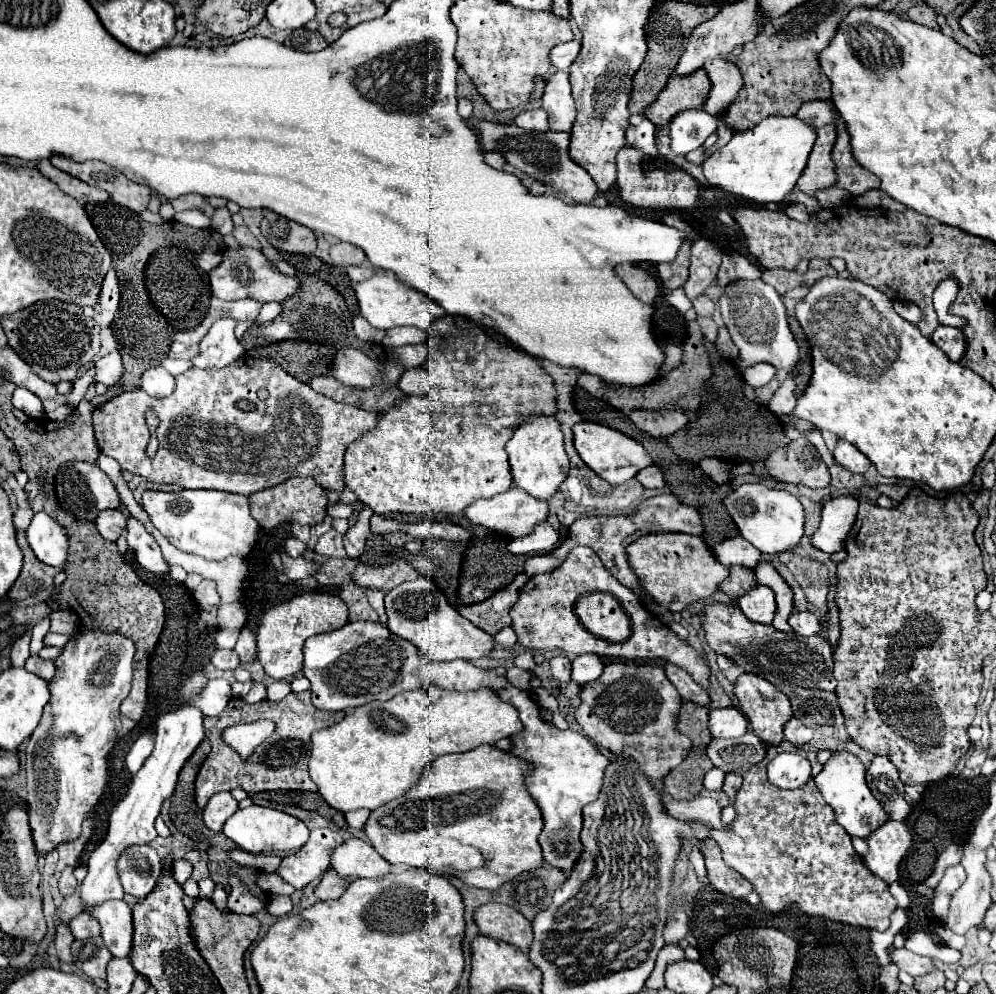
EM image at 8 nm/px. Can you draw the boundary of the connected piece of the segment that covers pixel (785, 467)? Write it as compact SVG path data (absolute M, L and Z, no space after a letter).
M806 435L804 439L800 437L788 447L774 451L766 459L766 467L770 475L780 483L808 485L812 489L826 487L830 483L828 467Z

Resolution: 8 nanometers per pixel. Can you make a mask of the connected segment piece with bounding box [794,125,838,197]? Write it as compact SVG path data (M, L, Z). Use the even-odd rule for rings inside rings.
M836 125L818 129L818 139L808 159L808 167L798 179L794 191L798 189L808 197L816 197L818 191L836 185L836 165L832 161L832 147L836 143L836 137Z

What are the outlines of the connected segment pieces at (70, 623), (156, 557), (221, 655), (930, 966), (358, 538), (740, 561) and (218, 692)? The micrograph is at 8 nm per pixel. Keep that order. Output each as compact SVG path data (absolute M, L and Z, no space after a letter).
M70 609L56 611L56 613L50 615L50 619L52 619L50 631L54 631L54 633L68 633L68 635L72 635L76 631L76 613L70 611Z
M128 517L128 545L130 549L136 553L138 563L146 569L152 571L156 575L166 573L168 571L168 563L162 557L162 551L158 547L158 543L154 541L154 537L144 529L144 525L140 521L136 521L134 517Z
M216 649L216 653L212 655L212 665L218 667L218 669L224 669L224 671L232 671L240 665L238 661L238 655L234 651L228 651L228 649Z
M896 949L890 953L890 959L900 967L900 971L906 971L910 975L926 975L936 969L934 961L928 957L920 957L916 953L910 953L908 949Z
M362 505L356 523L344 533L344 549L348 553L348 557L360 557L364 551L364 541L370 535L370 517L374 513L370 511L368 505Z
M728 537L726 541L718 543L712 547L716 559L720 559L720 563L724 565L742 565L742 567L754 567L762 553L756 551L746 539L742 537Z
M212 677L208 679L200 695L192 699L192 703L202 711L202 715L210 717L210 715L220 715L220 711L224 711L224 707L228 705L230 697L232 697L230 681L222 677Z

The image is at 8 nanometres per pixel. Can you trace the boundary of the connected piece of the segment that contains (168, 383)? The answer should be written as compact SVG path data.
M152 367L142 375L142 385L140 385L150 397L166 397L174 391L176 379L170 375L164 367Z

